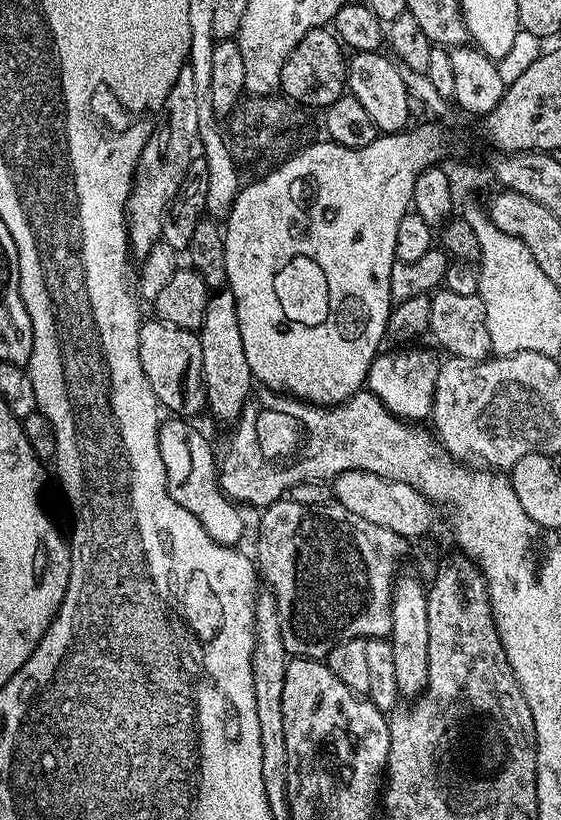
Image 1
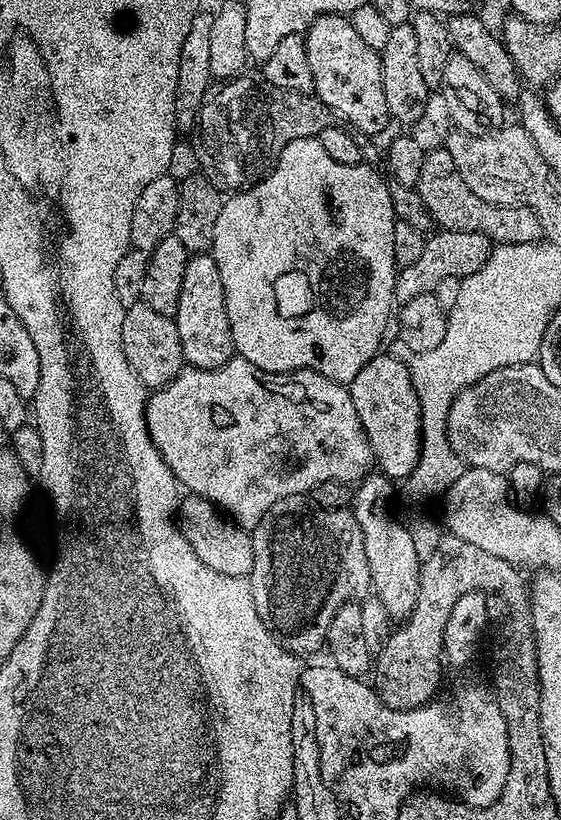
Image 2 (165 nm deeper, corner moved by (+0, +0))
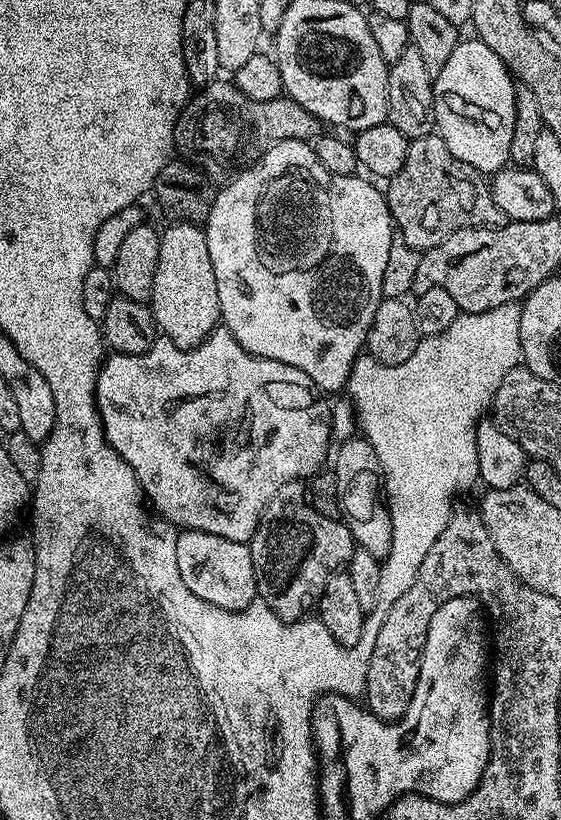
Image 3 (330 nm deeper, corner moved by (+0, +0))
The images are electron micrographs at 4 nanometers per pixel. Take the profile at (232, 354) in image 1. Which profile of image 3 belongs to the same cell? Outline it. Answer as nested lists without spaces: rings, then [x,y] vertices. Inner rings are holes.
[[[179,222],[169,225],[160,232],[158,270],[154,270],[150,307],[159,335],[182,350],[190,350],[202,344],[221,323],[218,282],[214,282],[214,266],[210,266],[203,227]]]

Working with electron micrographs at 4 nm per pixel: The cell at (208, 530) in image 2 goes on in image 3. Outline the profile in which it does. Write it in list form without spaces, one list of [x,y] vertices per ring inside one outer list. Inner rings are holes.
[[[181,531],[176,538],[178,550],[178,574],[186,582],[190,594],[198,594],[202,602],[210,602],[222,610],[240,612],[257,599],[256,575],[252,561],[252,549],[242,542],[230,542],[205,532]]]

